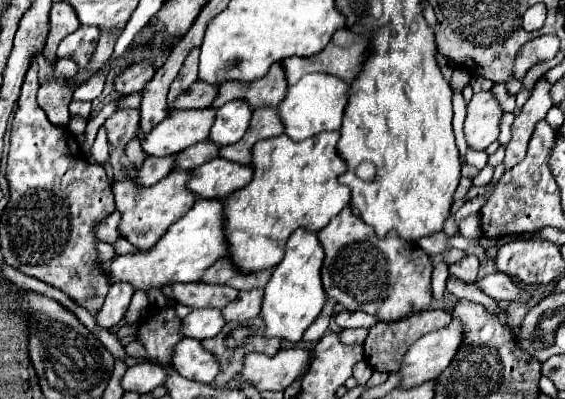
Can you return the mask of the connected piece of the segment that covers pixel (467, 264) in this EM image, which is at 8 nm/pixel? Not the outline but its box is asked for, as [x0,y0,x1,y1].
[449,254,479,284]

